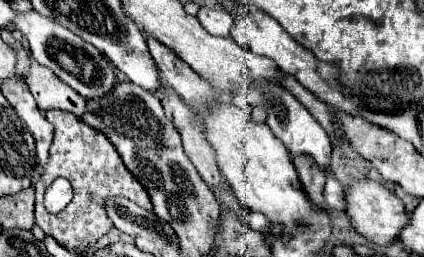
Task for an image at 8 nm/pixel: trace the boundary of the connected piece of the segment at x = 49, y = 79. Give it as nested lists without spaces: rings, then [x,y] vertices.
[[[31,62],[31,72],[27,76],[27,86],[37,100],[39,110],[67,110],[75,116],[85,112],[85,98],[79,96],[71,86],[63,84],[49,68]]]

